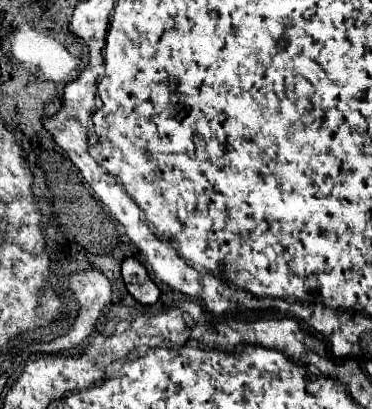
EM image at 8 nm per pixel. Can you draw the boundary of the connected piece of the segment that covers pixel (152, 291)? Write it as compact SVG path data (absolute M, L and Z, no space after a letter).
M126 257L124 259L122 277L124 277L128 293L136 301L140 301L144 305L154 305L158 301L160 289L156 287L156 283L150 279L146 267L136 257Z

